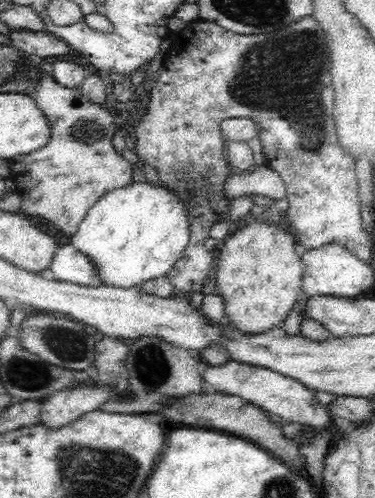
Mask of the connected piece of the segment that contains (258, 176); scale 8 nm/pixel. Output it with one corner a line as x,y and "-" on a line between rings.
264,164
248,172
233,172
223,182
223,193
229,200
249,193
257,193
277,200
286,197
286,187
273,167

